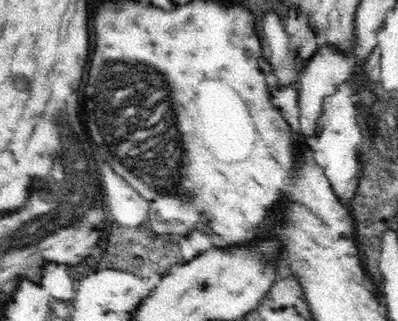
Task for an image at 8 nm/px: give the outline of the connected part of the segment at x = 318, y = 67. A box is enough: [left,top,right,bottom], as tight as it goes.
[299,44,351,133]

